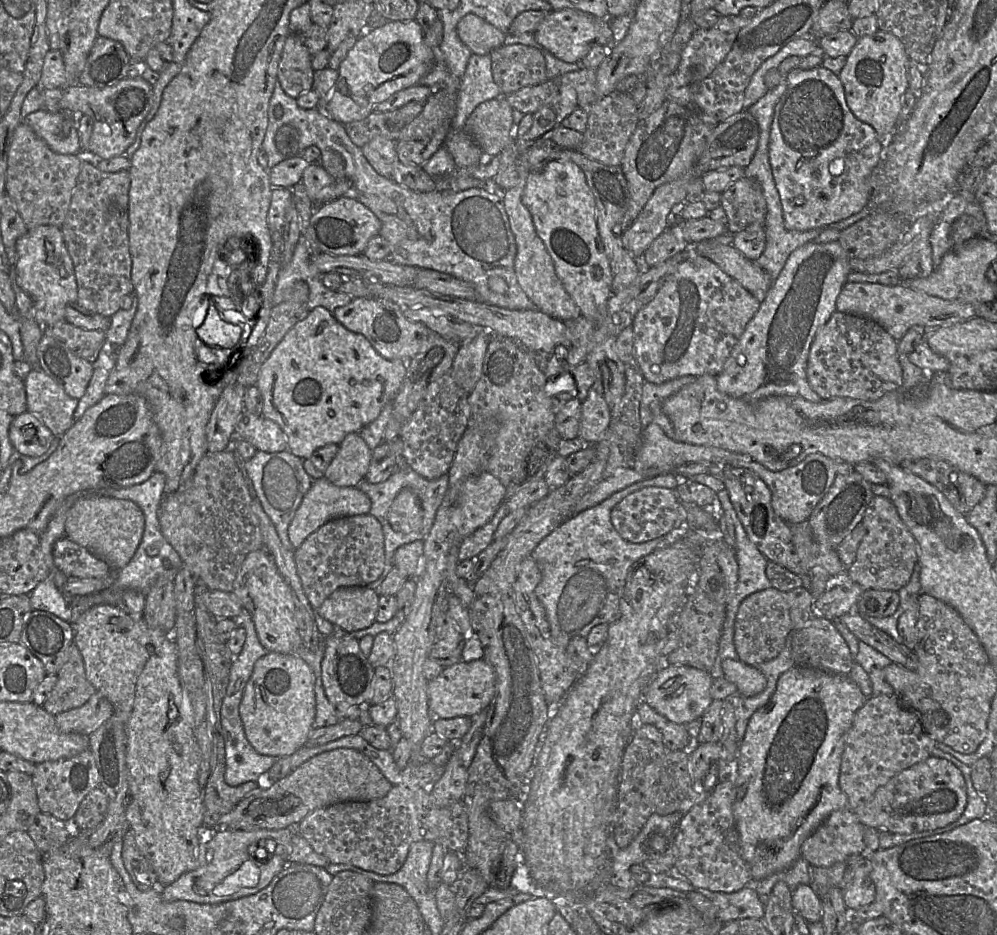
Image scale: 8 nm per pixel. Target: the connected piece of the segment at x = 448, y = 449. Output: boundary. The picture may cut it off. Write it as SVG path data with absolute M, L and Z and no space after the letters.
M450 373L445 374L429 384L417 409L402 427L400 438L403 441L403 456L409 466L420 476L428 480L435 480L448 473L455 457L458 442L467 429L472 416L469 394L456 384Z

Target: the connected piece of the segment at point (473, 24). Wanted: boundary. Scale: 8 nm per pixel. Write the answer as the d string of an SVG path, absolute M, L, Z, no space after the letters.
M467 14L457 24L461 41L477 55L490 55L504 45L506 34L474 14Z

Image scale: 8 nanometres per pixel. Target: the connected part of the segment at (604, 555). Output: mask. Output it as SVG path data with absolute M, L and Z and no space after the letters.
M669 472L634 483L597 506L570 516L538 544L531 555L542 576L535 594L545 609L551 635L557 645L566 649L572 638L586 638L593 627L614 622L630 567L673 538L629 542L615 529L611 521L612 509L631 493L646 487L675 490L681 480L674 472Z

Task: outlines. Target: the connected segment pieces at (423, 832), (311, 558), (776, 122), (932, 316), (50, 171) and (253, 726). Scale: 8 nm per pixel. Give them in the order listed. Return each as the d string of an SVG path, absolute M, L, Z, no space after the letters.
M393 785L390 789L389 793L383 797L370 801L349 801L349 802L340 802L336 804L332 804L326 807L318 808L312 812L310 812L306 817L304 817L297 824L292 824L288 827L293 827L294 831L300 835L303 839L305 839L313 850L326 857L331 864L350 864L361 869L372 871L374 873L380 875L389 875L397 872L405 862L410 846L418 841L430 841L434 843L441 843L444 845L448 851L455 852L462 856L468 844L468 836L469 836L469 826L468 826L468 816L465 810L464 805L461 802L454 803L450 806L440 807L433 802L432 794L425 790L422 787L407 787L405 785Z
M371 514L335 518L310 534L294 552L297 573L314 610L341 587L367 587L382 574L385 566L384 534Z
M822 65L808 70L794 68L786 75L785 83L786 90L775 106L769 138L769 160L782 204L785 226L791 231L806 231L815 228L824 229L861 211L868 205L870 201L870 176L881 159L882 137L877 134L871 125L855 117L846 102L845 90L839 77Z
M847 282L836 300L836 310L869 318L880 324L897 342L915 325L927 330L956 324L976 317L973 305L955 300L945 300L912 289L905 284Z
M25 122L16 127L8 151L6 192L28 230L43 225L61 228L82 162L82 152L66 155L55 153Z
M268 652L257 660L240 704L245 735L256 752L282 758L305 746L314 728L315 680L311 667L296 655Z

